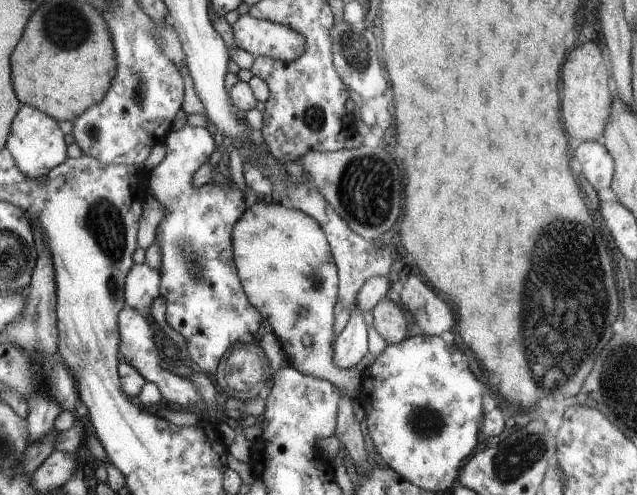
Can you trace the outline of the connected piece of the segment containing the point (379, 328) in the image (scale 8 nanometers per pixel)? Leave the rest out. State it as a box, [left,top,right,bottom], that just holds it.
[371,296,407,344]

